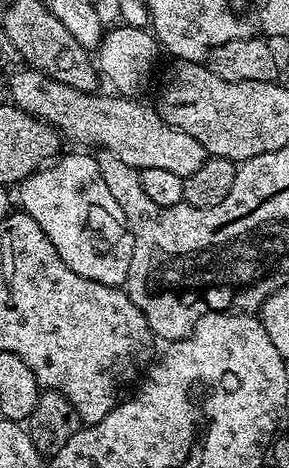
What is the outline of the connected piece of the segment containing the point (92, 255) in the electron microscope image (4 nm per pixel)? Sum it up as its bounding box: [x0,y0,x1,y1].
[18,155,134,288]

